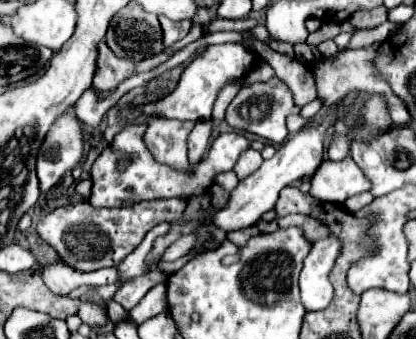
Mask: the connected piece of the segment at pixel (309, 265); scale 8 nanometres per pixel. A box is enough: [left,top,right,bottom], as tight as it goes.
[299,237,341,311]

